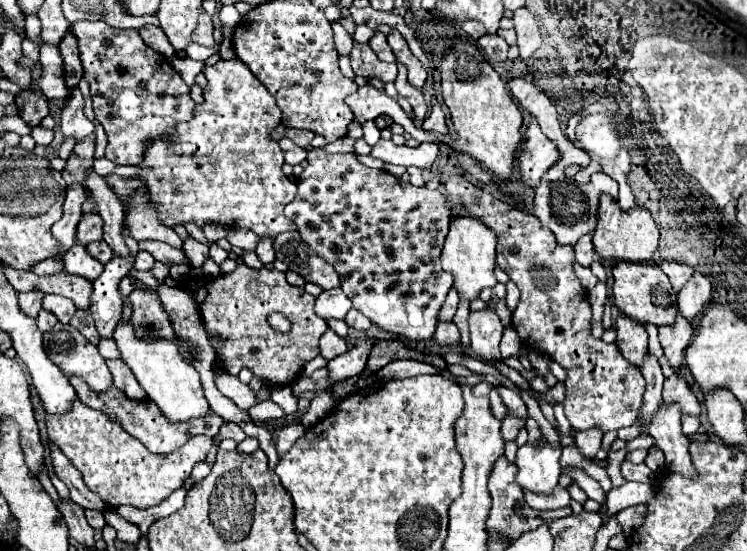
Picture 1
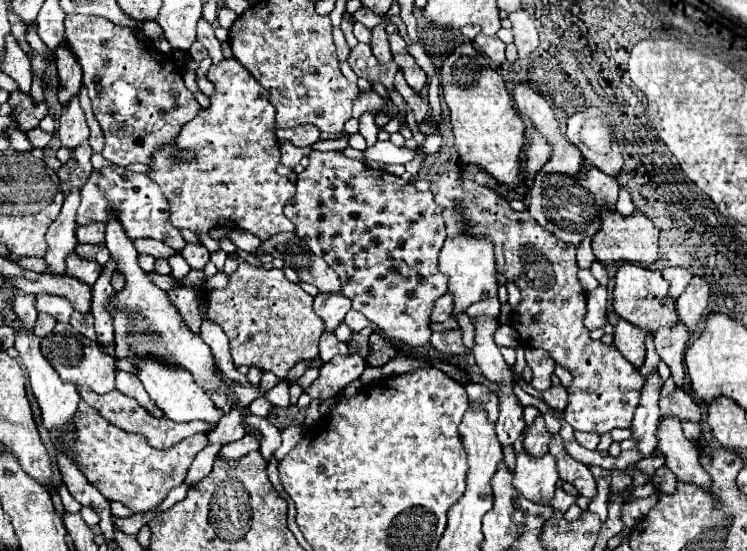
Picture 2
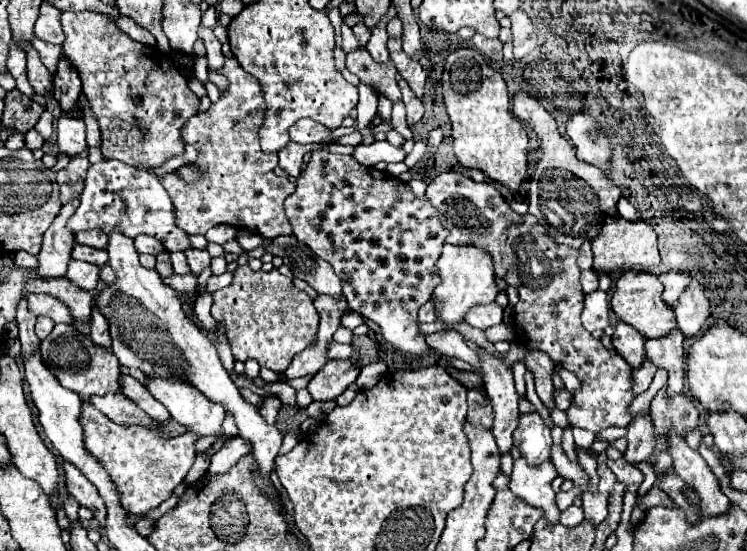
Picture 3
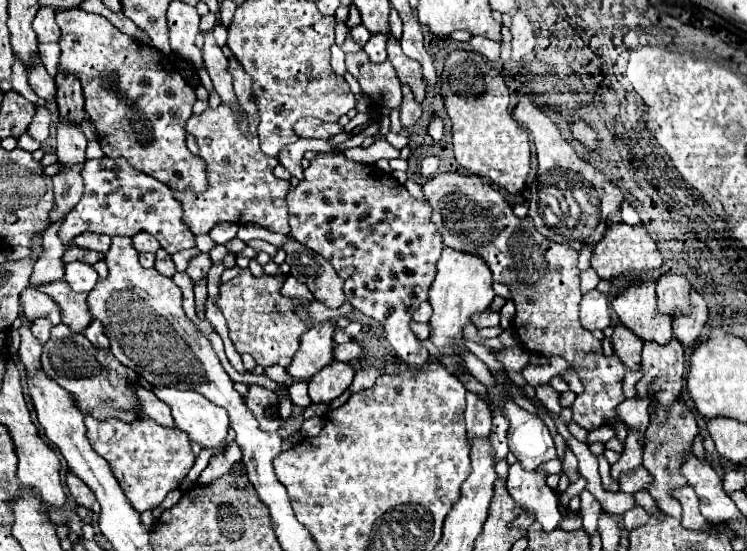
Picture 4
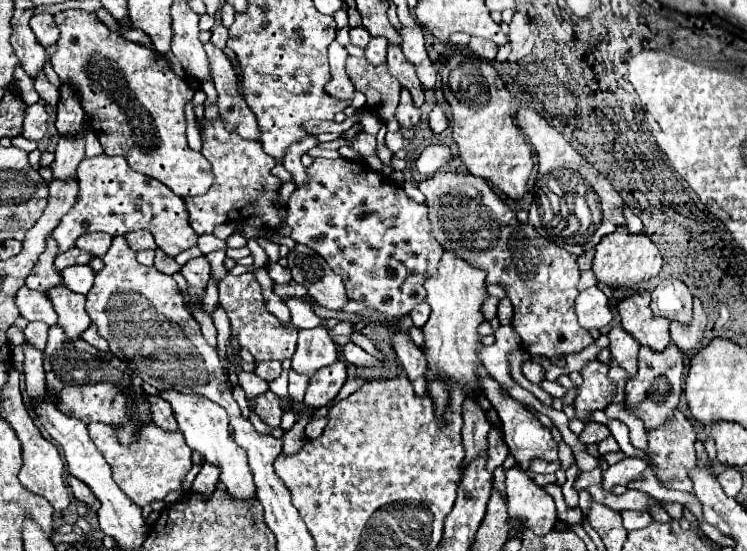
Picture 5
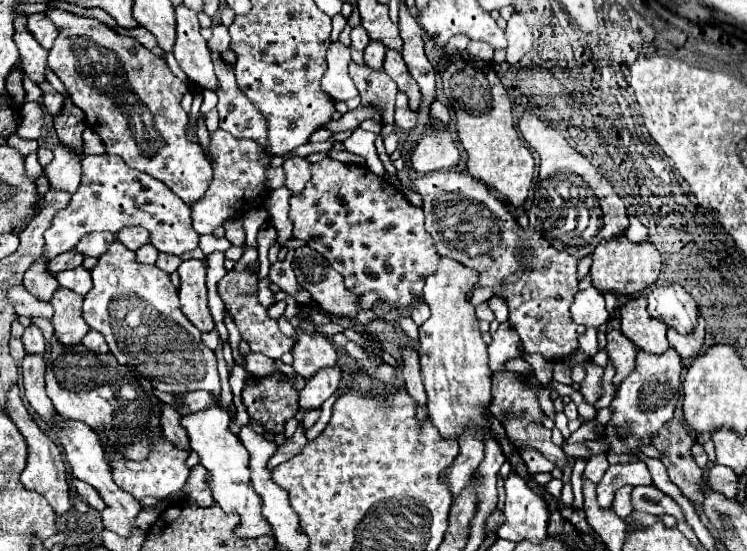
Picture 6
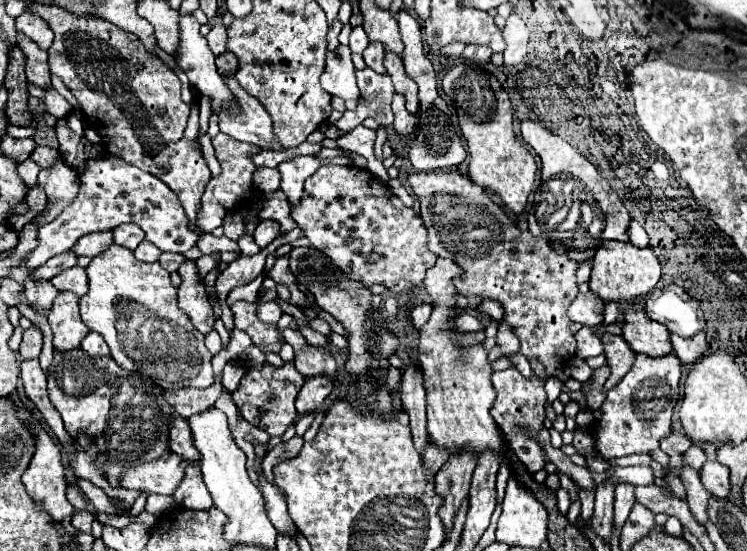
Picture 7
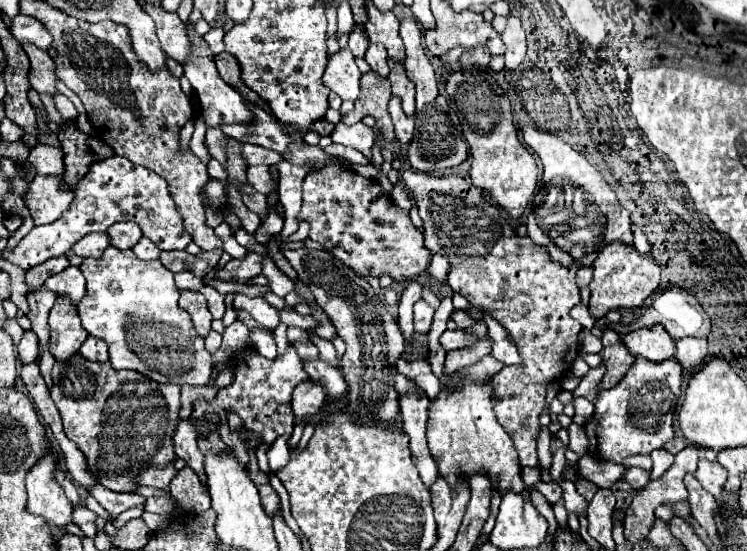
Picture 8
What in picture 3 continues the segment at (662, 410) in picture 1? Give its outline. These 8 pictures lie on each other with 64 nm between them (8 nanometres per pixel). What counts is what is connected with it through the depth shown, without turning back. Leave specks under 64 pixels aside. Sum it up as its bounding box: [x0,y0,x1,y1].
[666,430,730,516]

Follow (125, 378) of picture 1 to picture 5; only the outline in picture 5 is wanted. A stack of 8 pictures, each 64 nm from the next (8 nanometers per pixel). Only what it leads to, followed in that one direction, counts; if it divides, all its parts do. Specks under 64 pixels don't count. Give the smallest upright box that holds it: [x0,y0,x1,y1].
[148,396,178,430]

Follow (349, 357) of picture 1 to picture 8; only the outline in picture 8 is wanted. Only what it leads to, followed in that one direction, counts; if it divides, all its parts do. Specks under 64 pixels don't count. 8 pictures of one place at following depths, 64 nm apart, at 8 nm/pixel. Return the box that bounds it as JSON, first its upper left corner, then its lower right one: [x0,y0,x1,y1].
[292,380,326,422]

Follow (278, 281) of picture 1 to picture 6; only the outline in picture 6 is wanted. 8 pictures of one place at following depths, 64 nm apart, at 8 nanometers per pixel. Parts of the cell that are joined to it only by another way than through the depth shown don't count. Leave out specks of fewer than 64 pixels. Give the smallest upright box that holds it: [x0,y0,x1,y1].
[218,270,294,360]

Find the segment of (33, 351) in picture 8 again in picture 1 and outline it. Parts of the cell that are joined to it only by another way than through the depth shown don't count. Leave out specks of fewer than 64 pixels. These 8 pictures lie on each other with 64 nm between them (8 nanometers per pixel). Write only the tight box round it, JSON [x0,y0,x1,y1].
[38,310,58,332]

